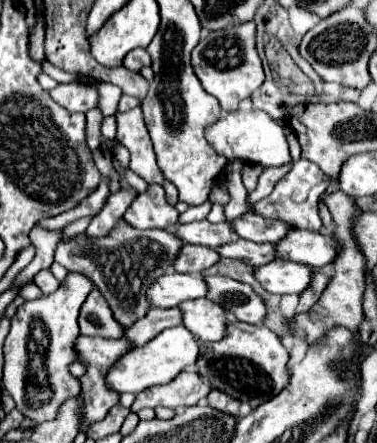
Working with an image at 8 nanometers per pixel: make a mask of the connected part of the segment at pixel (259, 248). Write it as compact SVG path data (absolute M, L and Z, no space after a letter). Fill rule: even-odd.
M238 239L234 243L226 243L222 247L216 247L214 251L220 257L240 259L252 267L260 267L260 265L274 261L274 245L270 245L270 243L250 243L246 239Z

